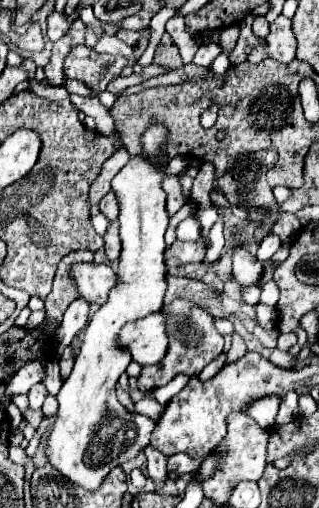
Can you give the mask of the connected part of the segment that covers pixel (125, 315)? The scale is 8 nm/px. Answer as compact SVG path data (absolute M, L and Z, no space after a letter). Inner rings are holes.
M152 119L140 137L142 155L130 157L110 183L110 191L114 191L120 207L118 223L122 239L116 285L112 287L108 301L92 315L74 369L56 397L60 409L48 435L48 461L64 477L88 491L98 489L112 467L136 457L136 453L150 443L150 433L154 429L152 419L132 417L116 399L118 377L130 365L130 355L126 355L126 349L118 343L118 331L122 325L162 311L164 307L164 293L168 289L164 233L170 221L166 193L162 189L162 181L168 177L166 139L168 127Z

